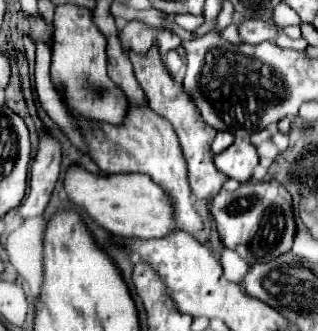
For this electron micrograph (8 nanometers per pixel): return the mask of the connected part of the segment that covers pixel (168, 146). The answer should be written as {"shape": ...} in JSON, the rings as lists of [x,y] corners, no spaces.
{"shape":[[[127,108],[127,116],[121,126],[87,122],[83,118],[75,118],[81,126],[85,140],[91,150],[91,160],[105,174],[115,172],[143,172],[149,174],[155,184],[159,184],[173,204],[173,216],[181,230],[191,236],[199,236],[205,230],[203,218],[197,214],[191,202],[191,186],[187,180],[187,162],[181,152],[179,140],[165,118],[159,118],[151,108]]]}

